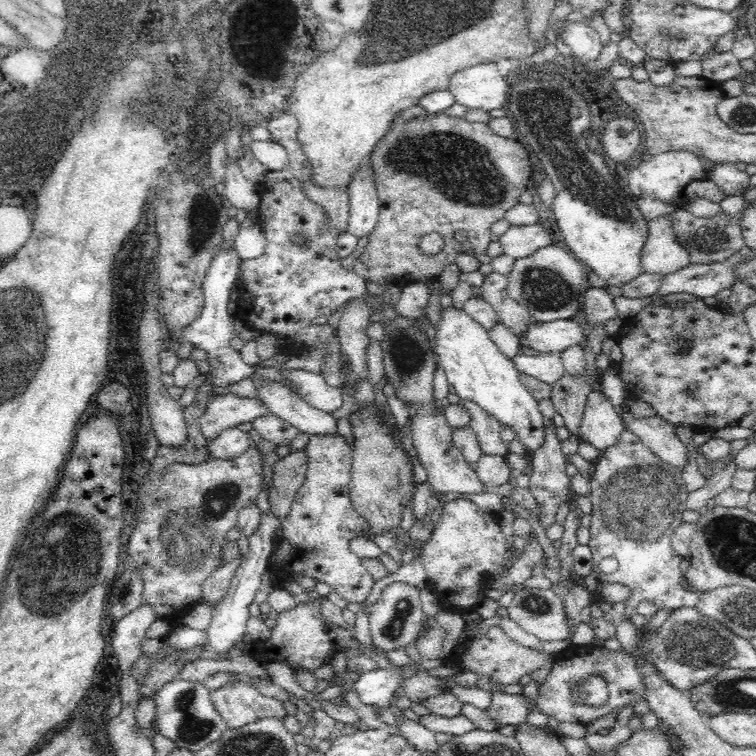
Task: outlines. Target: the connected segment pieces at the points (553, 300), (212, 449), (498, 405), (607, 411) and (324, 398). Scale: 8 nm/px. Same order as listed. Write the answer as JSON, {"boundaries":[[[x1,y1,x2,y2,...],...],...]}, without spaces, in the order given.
{"boundaries":[[[556,245,540,247,536,250,536,254,515,260,507,279,507,293,516,302,526,306,533,320,552,322,558,319,570,319,578,309,582,308,584,296,582,264,572,253]],[[238,427,223,430,215,439,208,439,206,449,212,459,240,458,248,450,251,438]],[[441,307,435,339,437,362,459,398,476,402,500,424,512,428,528,452,540,448,544,442,545,418,540,412,538,398,520,382,519,372,513,362,496,346,489,331,464,309]],[[592,389,588,393,584,416,580,421,580,440,589,442,602,452,616,444,624,430,620,414,602,389]],[[302,369,283,370,284,378,298,388,299,396,312,408,332,413,342,406,342,387,334,387,326,383,322,373,314,373]]]}

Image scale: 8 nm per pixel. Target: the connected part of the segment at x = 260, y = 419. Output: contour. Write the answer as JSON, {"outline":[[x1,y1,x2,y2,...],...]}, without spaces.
{"outline":[[274,413,261,414,254,418,251,423,264,440,272,442,277,447,290,445,290,442,299,433,299,430,294,425,282,420]]}

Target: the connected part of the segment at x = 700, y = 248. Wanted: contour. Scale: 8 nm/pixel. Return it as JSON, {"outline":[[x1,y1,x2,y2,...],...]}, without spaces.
{"outline":[[677,208,669,214,676,240,690,253,690,263,723,263,746,249,738,214,727,214,722,210,712,218,700,218,686,210]]}

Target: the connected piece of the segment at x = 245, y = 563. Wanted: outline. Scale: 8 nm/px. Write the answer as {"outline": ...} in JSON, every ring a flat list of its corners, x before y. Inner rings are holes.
{"outline":[[262,513,262,518,257,526,257,530,249,539,249,552,238,565,235,575,232,577,231,585,227,596,223,602,216,606,212,612,212,618,208,628,205,630,208,636,207,650,216,652,216,654,226,654,232,650,238,643,242,644,242,637,246,634,246,625,250,616,250,604,256,598,256,592,261,583,261,574,268,566,268,560,273,552,274,538,278,536,278,529,281,521,278,517,269,513]]}

